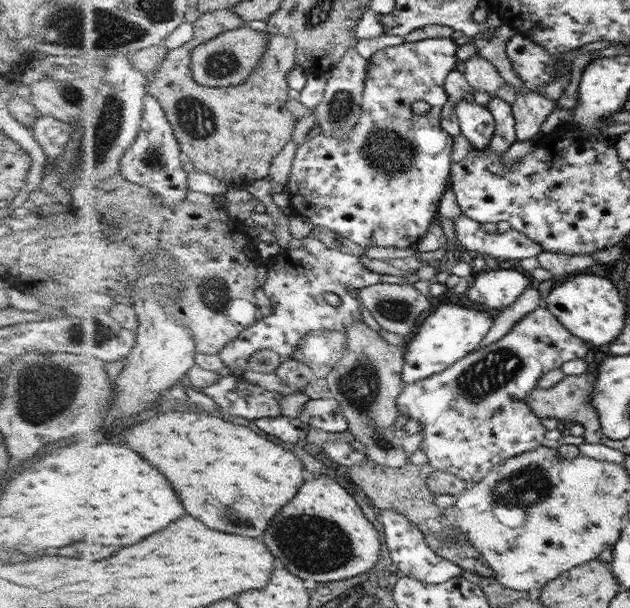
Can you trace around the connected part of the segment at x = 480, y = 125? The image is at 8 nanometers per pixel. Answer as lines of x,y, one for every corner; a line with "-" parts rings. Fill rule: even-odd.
465,99
457,102
452,109
456,116
461,134
464,135
475,148
485,148
494,136
496,122
484,105

